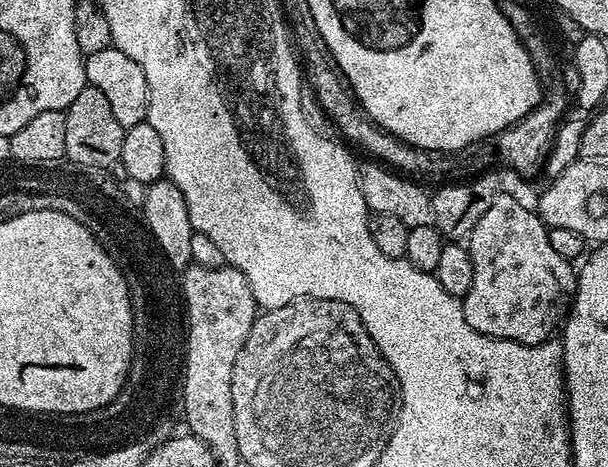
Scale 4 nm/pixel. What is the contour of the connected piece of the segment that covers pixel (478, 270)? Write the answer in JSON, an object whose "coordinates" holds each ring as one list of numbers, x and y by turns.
{"coordinates":[[511,195,495,199,471,231,473,286,469,286,469,294,461,300,463,317,473,330,495,340,541,344,550,341,564,323,575,299,577,272,572,261,553,250,549,229,538,211,526,208]]}

